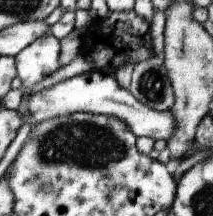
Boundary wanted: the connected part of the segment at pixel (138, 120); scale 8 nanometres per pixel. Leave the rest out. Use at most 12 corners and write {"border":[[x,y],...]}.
{"border":[[98,71],[28,95],[37,122],[85,112],[167,141],[171,110],[150,110]]}

